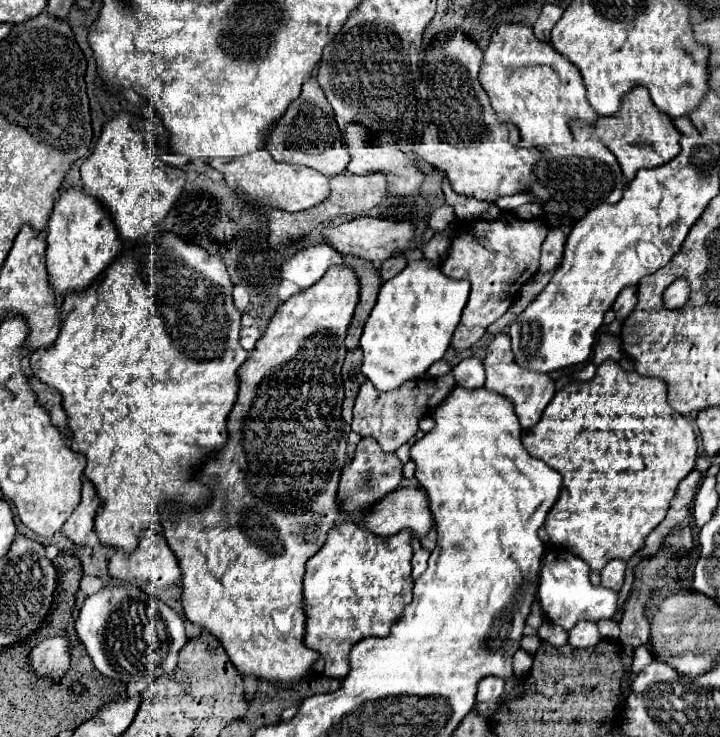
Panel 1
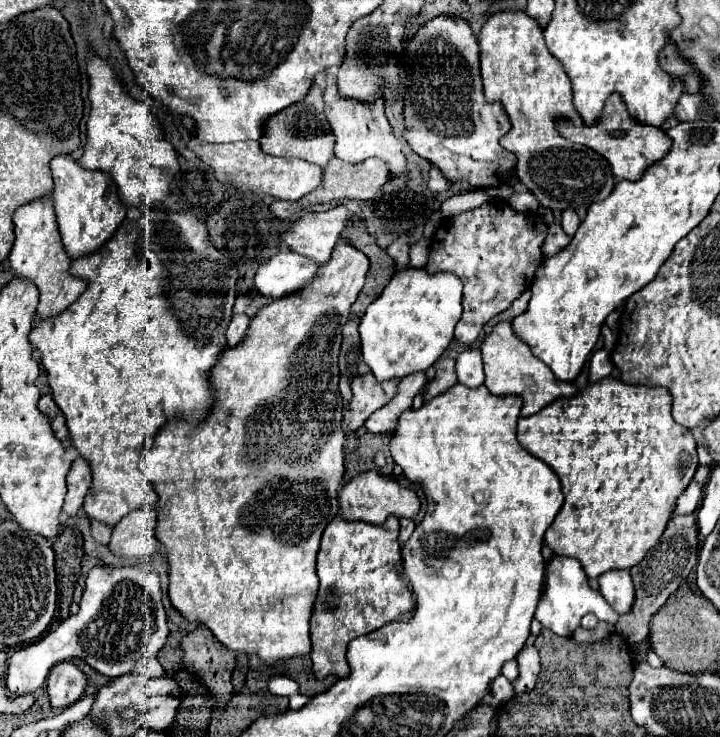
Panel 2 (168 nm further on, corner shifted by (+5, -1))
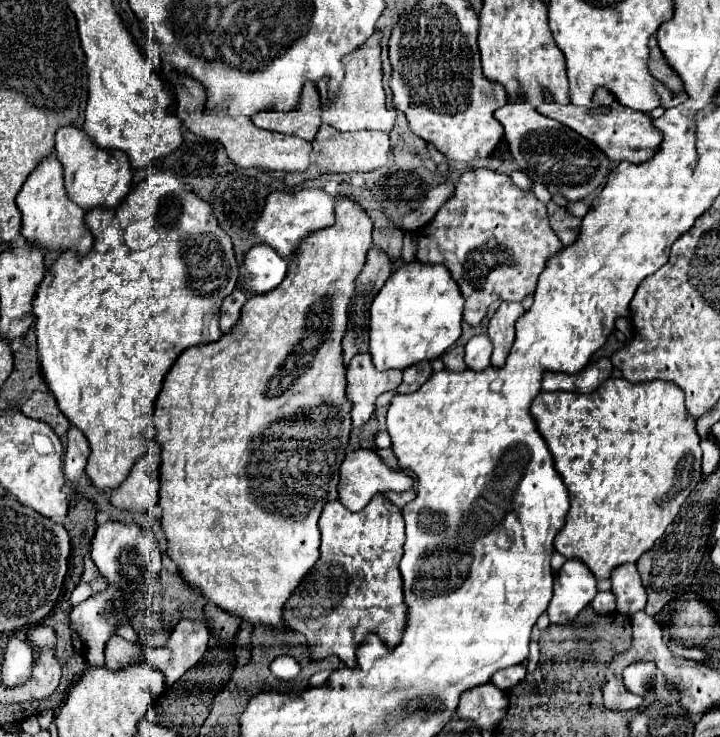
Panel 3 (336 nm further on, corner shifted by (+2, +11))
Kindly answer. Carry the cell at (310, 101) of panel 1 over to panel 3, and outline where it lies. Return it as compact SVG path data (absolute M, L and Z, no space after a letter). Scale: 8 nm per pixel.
M306 82L300 94L300 102L290 112L258 112L252 122L260 128L300 136L304 140L314 140L322 120L320 120L320 98L314 82Z

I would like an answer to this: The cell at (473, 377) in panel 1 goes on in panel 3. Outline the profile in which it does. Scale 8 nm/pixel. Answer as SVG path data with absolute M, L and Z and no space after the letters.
M480 334L466 344L464 360L470 370L484 370L490 366L490 354L492 354L492 342L486 334Z

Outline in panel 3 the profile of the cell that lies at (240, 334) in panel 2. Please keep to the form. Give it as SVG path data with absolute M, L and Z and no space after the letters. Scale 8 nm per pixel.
M234 290L222 302L222 308L220 308L220 330L224 334L230 332L236 326L236 322L240 318L240 308L244 306L244 302L246 302L246 294L242 290Z

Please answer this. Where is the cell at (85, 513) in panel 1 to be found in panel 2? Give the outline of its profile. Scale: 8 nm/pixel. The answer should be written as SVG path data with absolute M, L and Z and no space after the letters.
M77 458L67 474L67 496L63 504L63 512L69 518L75 518L83 506L83 500L91 488L91 468L83 458Z

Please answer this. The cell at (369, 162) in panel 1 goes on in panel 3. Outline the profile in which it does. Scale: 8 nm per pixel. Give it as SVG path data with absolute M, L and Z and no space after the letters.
M376 30L366 40L364 46L344 56L342 64L346 68L346 76L334 94L330 94L328 90L328 78L322 78L316 82L316 88L320 94L320 106L322 106L322 112L320 112L322 122L330 124L340 132L350 132L350 130L390 132L394 128L396 112L386 108L386 94L382 88L382 70L380 70L380 32Z

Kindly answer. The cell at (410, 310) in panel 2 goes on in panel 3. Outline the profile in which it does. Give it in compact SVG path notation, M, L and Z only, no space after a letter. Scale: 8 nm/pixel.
M420 262L404 264L390 276L390 280L386 280L386 284L382 286L382 290L378 292L378 296L370 306L370 354L374 366L378 370L394 370L394 368L404 370L422 360L440 358L462 334L460 330L462 306L464 298L444 264L432 264L432 266Z

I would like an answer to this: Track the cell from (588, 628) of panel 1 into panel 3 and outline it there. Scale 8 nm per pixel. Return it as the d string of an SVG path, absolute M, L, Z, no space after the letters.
M598 592L596 598L592 600L592 608L594 608L598 614L612 614L612 612L616 612L614 594L612 594L612 592Z

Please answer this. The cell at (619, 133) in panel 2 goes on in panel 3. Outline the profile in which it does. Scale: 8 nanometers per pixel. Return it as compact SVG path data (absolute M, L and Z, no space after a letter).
M598 88L594 98L592 98L592 108L582 108L574 104L558 104L554 100L546 100L536 108L540 114L562 122L564 126L572 128L592 144L596 144L610 160L616 162L634 162L640 164L644 160L650 160L654 152L658 150L662 136L658 130L652 126L652 118L642 112L634 112L632 108L626 108L616 102L614 96L610 96L604 88Z

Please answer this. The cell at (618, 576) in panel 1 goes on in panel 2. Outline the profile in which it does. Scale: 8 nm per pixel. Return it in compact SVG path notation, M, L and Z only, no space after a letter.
M611 570L599 576L599 592L617 614L629 612L635 596L629 570Z

